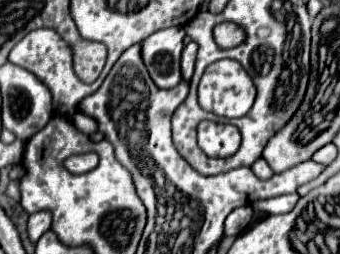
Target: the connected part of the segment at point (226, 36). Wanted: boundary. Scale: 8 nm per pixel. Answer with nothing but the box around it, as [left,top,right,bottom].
[214,23,244,49]

